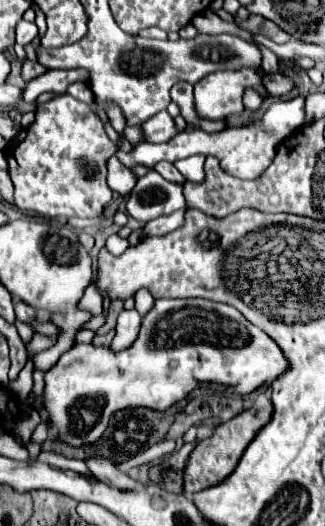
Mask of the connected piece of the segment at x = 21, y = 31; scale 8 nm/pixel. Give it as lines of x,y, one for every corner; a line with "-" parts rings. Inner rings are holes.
20,21
16,27
16,43
26,47
30,41
34,41
38,37
38,27
36,23
28,23
28,21

